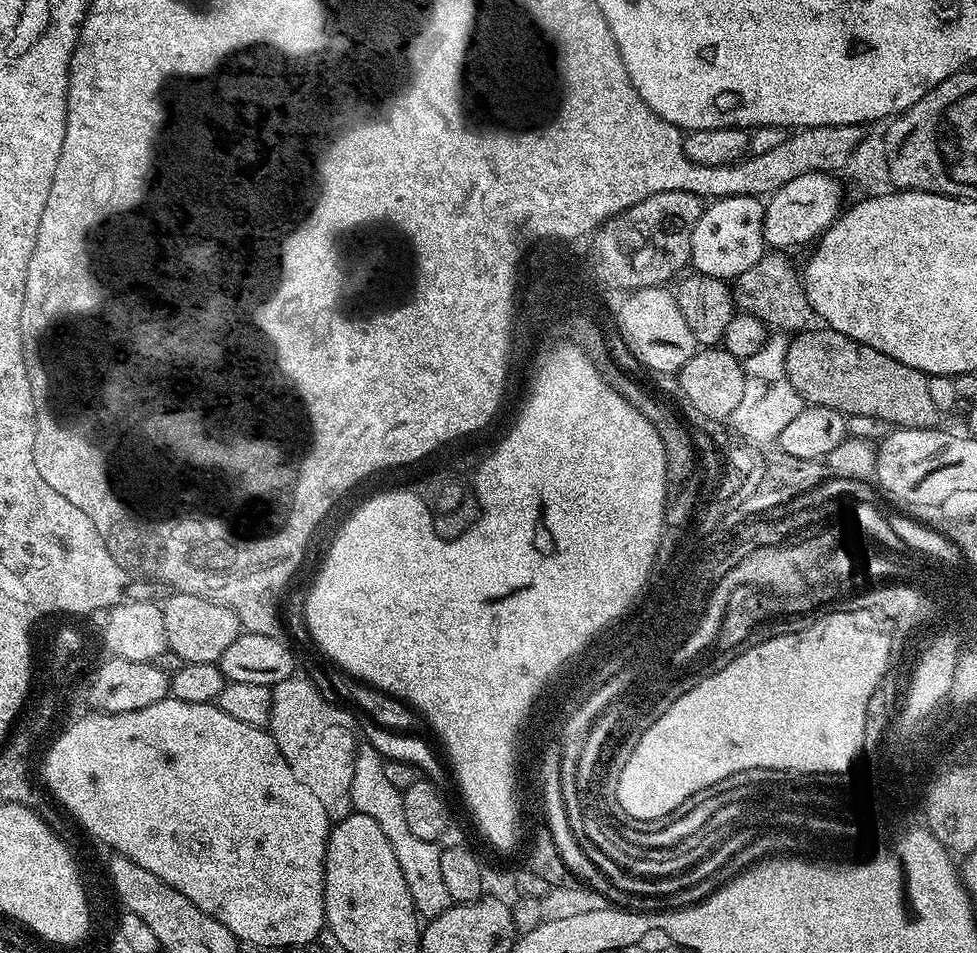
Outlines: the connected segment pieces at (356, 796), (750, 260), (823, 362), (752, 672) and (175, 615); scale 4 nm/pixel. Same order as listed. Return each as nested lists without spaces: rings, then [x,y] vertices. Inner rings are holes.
[[[367,742],[357,747],[354,758],[352,807],[355,811],[374,818],[374,822],[382,826],[382,834],[390,838],[390,846],[394,846],[394,858],[398,858],[398,866],[402,866],[412,905],[421,917],[431,918],[442,914],[453,903],[450,894],[446,894],[446,882],[442,882],[442,848],[439,843],[431,840],[419,840],[417,835],[410,831],[410,825],[406,822],[404,797],[401,792],[394,790],[392,783],[386,779],[382,770],[384,762],[385,758]]]
[[[722,196],[713,199],[698,218],[698,226],[694,226],[694,230],[688,237],[691,267],[701,276],[713,276],[729,282],[735,280],[738,274],[750,270],[750,266],[754,266],[754,262],[758,262],[758,258],[762,258],[766,251],[764,205],[765,201],[759,196]]]
[[[816,326],[789,339],[784,369],[790,378],[790,386],[798,390],[805,405],[830,406],[830,410],[838,410],[846,418],[854,414],[867,414],[870,418],[882,418],[888,425],[897,428],[937,427],[938,413],[934,401],[930,399],[928,377],[924,373],[833,328]]]
[[[830,610],[827,619],[820,622],[817,620],[808,630],[802,630],[796,634],[786,634],[784,637],[772,637],[768,642],[753,648],[745,647],[724,670],[718,670],[716,674],[702,679],[689,693],[677,698],[671,706],[649,726],[638,746],[621,763],[620,777],[616,779],[615,803],[620,803],[625,817],[633,816],[643,820],[662,818],[662,814],[670,814],[674,806],[682,806],[690,794],[698,794],[698,790],[706,790],[714,786],[714,782],[724,782],[726,778],[737,776],[739,772],[755,773],[763,768],[773,768],[777,773],[786,772],[812,772],[812,774],[847,773],[861,759],[864,744],[863,735],[867,732],[867,724],[870,719],[868,707],[872,704],[872,695],[880,688],[884,675],[888,672],[888,659],[890,659],[887,639],[884,632],[872,630],[872,625],[862,614],[848,611],[844,614],[839,610]]]
[[[172,592],[163,601],[164,613],[162,619],[166,621],[166,638],[168,650],[178,654],[185,664],[190,662],[219,662],[223,652],[230,647],[230,642],[241,634],[240,619],[226,606],[213,600],[207,600],[194,594]]]

